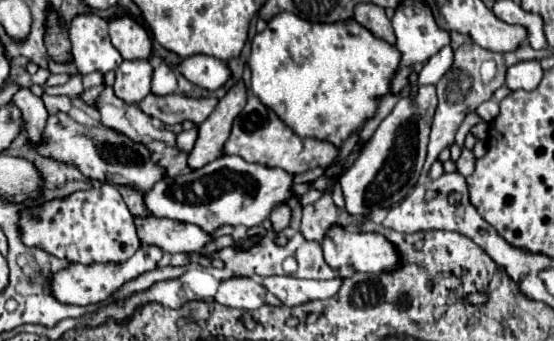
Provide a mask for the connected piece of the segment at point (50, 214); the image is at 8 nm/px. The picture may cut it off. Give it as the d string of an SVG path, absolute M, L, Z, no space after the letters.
M113 184L95 186L91 190L77 190L69 196L23 208L19 212L17 226L25 246L37 246L51 256L81 264L125 262L141 246L133 216Z

